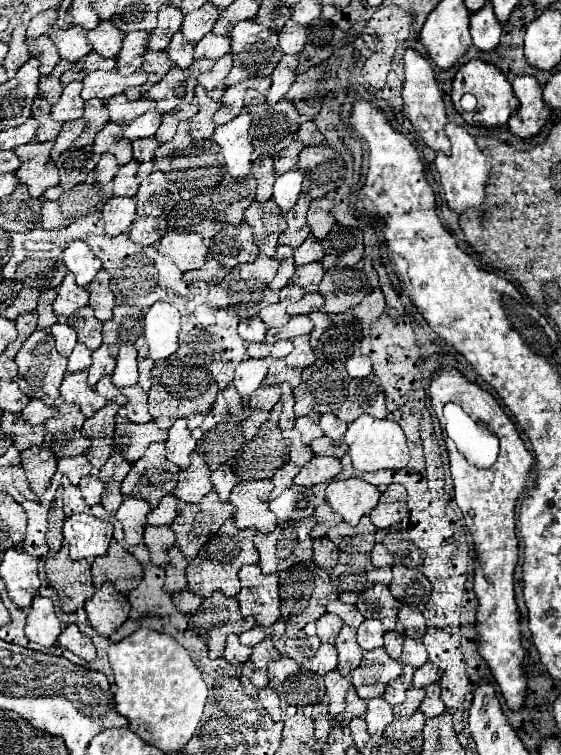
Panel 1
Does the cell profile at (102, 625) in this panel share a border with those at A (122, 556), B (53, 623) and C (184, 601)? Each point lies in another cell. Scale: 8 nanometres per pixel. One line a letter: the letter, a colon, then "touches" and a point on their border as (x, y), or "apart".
A: touches (113, 587)
B: apart
C: apart

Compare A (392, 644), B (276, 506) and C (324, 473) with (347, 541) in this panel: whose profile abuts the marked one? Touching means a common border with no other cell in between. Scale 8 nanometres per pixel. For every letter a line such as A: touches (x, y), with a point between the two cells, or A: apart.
A: apart
B: apart
C: apart

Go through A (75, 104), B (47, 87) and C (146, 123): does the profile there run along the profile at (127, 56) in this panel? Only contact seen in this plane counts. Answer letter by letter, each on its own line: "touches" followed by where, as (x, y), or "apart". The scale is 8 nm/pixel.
A: apart
B: apart
C: apart

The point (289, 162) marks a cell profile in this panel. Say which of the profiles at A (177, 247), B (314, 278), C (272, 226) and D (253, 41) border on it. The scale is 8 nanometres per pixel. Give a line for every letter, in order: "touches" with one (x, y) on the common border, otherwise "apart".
A: apart
B: apart
C: apart
D: apart

